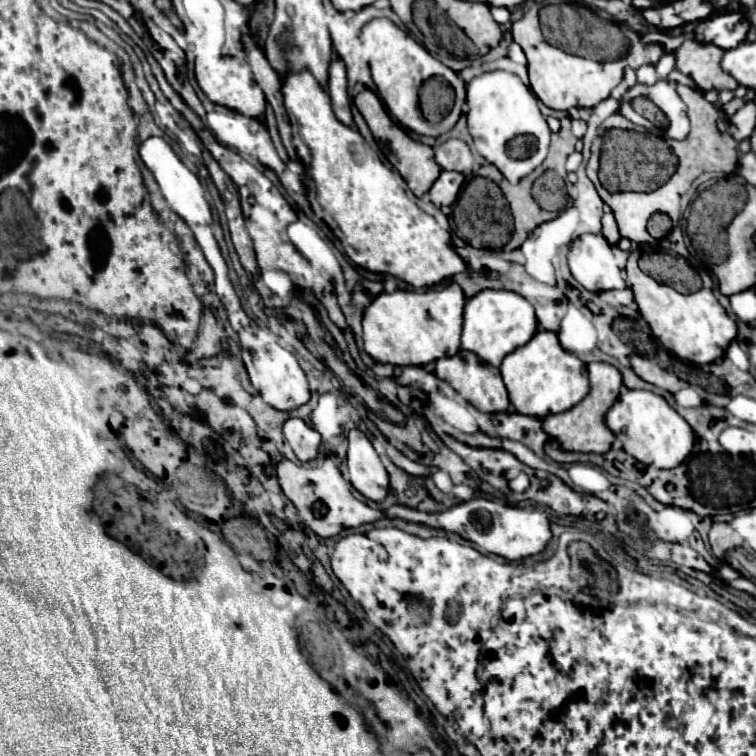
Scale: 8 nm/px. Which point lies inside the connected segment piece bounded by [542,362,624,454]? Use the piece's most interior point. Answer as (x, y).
(582, 428)

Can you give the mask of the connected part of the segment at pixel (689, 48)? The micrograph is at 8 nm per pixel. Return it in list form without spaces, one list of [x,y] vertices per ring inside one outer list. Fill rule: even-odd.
[[[686,38],[674,54],[676,54],[676,68],[682,74],[690,76],[696,82],[698,90],[702,92],[736,90],[738,84],[720,66],[724,54],[722,48],[698,42],[694,38]]]

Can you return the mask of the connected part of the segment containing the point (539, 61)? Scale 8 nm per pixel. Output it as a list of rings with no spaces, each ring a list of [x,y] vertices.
[[[532,6],[518,22],[512,24],[512,36],[514,42],[518,42],[528,58],[528,74],[530,74],[530,88],[532,92],[552,110],[570,112],[574,108],[594,108],[598,102],[606,100],[616,88],[622,78],[624,70],[632,68],[638,70],[642,64],[656,66],[658,60],[666,54],[666,50],[660,44],[644,44],[642,36],[634,32],[632,28],[624,26],[624,34],[630,38],[630,52],[624,60],[616,62],[590,62],[586,58],[578,58],[572,54],[566,54],[564,50],[558,50],[542,40],[540,24],[538,24],[538,6]]]

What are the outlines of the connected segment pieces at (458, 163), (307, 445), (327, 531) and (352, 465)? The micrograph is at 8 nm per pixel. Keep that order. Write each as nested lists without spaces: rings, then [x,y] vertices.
[[[450,138],[444,144],[434,146],[434,154],[442,170],[456,170],[462,174],[472,172],[472,154],[464,140]]]
[[[288,418],[284,422],[284,438],[300,462],[316,458],[320,446],[320,434],[314,428],[310,428],[304,420]]]
[[[326,458],[322,466],[302,466],[294,464],[290,460],[282,460],[278,464],[278,480],[284,490],[284,494],[292,500],[292,504],[298,508],[302,520],[322,538],[330,538],[340,534],[344,528],[356,528],[366,522],[374,522],[384,516],[382,510],[370,508],[368,504],[356,500],[348,488],[348,482],[340,474],[336,462],[332,458]]]
[[[358,430],[348,432],[348,472],[352,486],[368,500],[382,502],[388,494],[388,472],[370,440]]]

